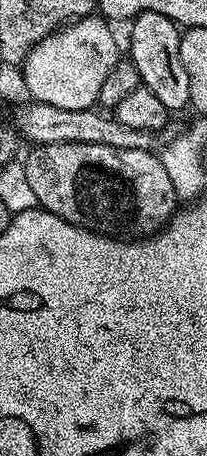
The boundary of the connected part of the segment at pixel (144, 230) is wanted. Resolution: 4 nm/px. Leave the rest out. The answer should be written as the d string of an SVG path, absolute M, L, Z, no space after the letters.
M96 142L40 144L29 151L30 157L25 157L24 163L38 207L64 218L69 224L101 232L111 238L149 238L161 233L180 207L161 158L153 151L128 150Z

